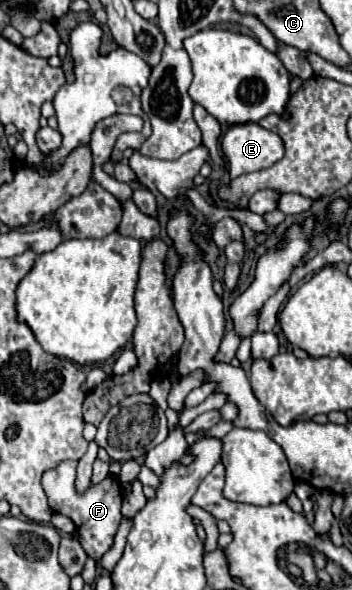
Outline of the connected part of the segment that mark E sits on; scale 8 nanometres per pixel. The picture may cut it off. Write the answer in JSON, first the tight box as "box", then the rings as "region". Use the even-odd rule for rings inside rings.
{"box":[221,122,285,178],"region":[[[255,122],[229,126],[223,134],[221,148],[227,158],[231,178],[269,168],[285,156],[283,140]]]}

